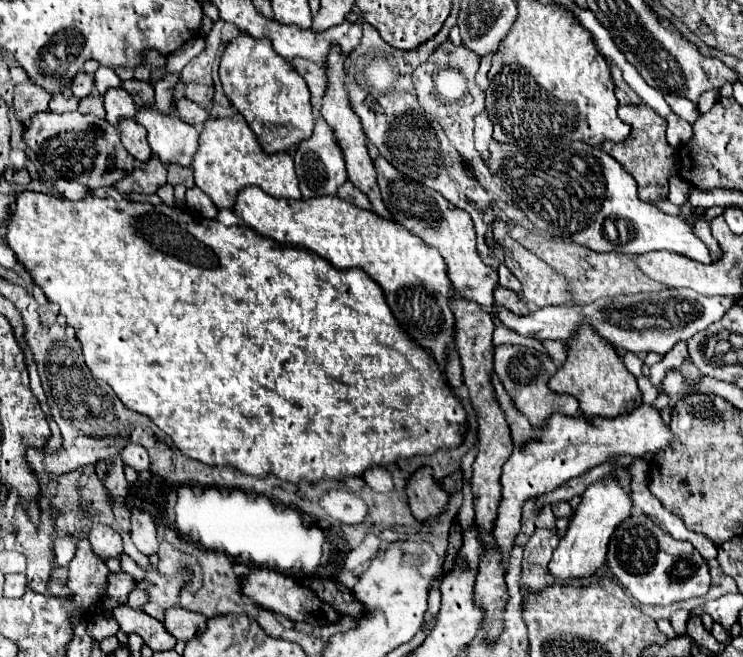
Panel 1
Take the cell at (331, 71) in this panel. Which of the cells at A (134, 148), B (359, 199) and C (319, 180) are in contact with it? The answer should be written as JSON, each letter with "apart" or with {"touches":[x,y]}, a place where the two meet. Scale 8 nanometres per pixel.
{"A":"apart","B":{"touches":[361,191]},"C":{"touches":[336,143]}}

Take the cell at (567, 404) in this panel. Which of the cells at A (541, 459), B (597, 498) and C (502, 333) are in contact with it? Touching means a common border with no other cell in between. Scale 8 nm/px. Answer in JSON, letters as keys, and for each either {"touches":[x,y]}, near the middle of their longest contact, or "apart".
{"A":{"touches":[524,415]},"B":"apart","C":{"touches":[521,345]}}

